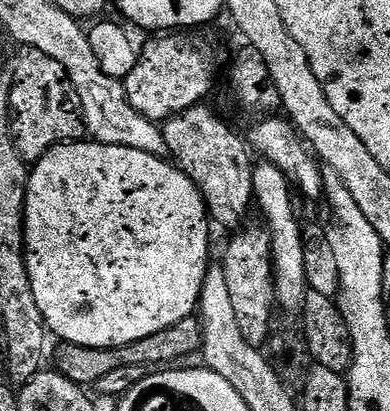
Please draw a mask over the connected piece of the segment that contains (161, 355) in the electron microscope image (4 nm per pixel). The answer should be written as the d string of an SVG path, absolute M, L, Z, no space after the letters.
M192 315L181 319L181 323L173 323L173 327L165 327L165 331L156 331L146 339L137 339L137 343L129 343L125 347L109 347L108 349L81 347L80 344L62 342L55 355L54 366L65 378L82 387L94 386L106 374L111 374L117 367L171 367L182 357L191 357L200 352L201 321Z

